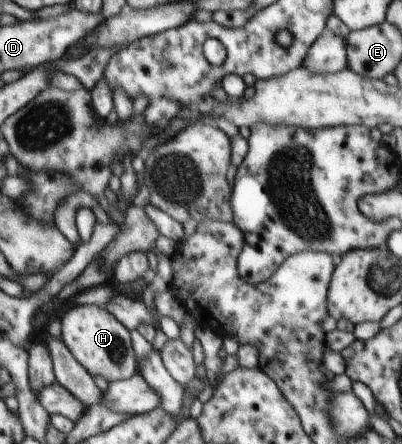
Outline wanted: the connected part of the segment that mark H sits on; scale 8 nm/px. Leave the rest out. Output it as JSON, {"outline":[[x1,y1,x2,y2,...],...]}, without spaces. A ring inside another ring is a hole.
{"outline":[[74,304,68,306,59,316,62,321,61,339,74,358,92,376,100,376,111,383,129,379,138,372,130,330,120,324,120,321,104,307]]}

